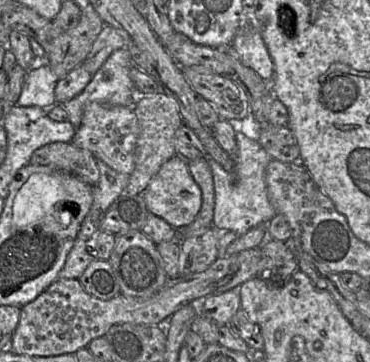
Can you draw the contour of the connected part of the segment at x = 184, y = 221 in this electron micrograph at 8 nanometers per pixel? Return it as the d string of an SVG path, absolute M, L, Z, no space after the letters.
M178 155L160 168L144 191L143 198L152 214L162 218L176 230L190 225L202 206L201 190L189 171L187 161Z

